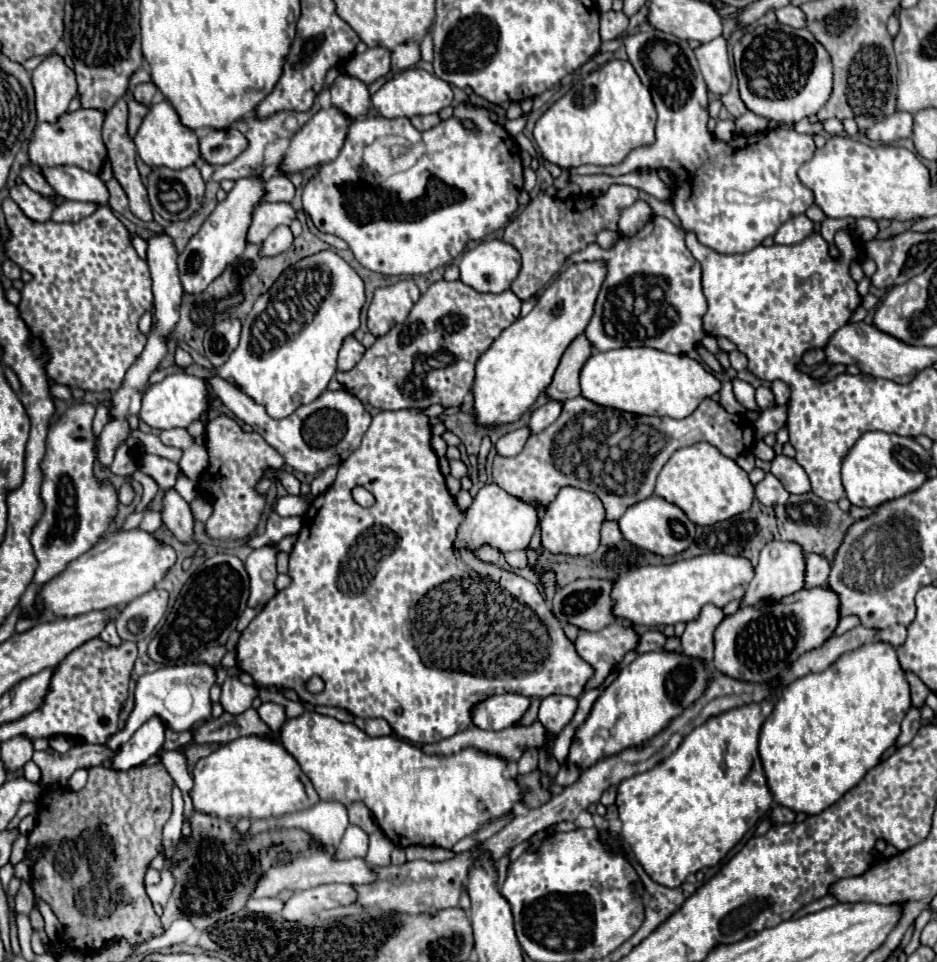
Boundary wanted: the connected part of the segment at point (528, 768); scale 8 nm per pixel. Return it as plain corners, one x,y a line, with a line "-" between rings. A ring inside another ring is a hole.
528,748
524,756
518,760
518,774
528,774
538,768
538,748

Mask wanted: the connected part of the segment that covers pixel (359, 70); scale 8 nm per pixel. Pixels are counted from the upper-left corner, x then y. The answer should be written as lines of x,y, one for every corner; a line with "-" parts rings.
368,48
364,54
354,54
344,66
344,72
348,76
354,76
364,84
376,82
390,70
392,70
390,52
386,48

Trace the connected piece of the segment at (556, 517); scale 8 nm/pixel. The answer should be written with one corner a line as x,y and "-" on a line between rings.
562,488
552,504
546,506
546,514
540,520
542,528
542,546
554,554
592,554
600,544
600,526
606,520
606,512
602,500
594,492
586,492
580,488

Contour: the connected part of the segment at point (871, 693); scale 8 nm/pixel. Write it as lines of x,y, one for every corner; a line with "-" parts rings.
868,642
864,644
862,648
858,650
852,650
852,652
846,652
844,656
840,656
828,670
820,672
820,674
808,674
800,680
794,680
792,684
788,684
780,698
776,700
776,706
774,706
774,712
770,714
770,718
766,718
764,726
762,726
762,732
760,732
760,758
762,758
762,766
764,766
764,774
766,774
766,782
768,782
768,788
772,792
772,798
776,804
780,806
786,806
790,808
792,812
804,812
808,816
814,816
814,814
820,814
824,808
832,806
840,796
844,796
844,792
848,792
850,788
854,788
862,778
864,774
874,768
878,762
880,762
880,756
884,754
884,750
888,750
894,740
898,738
900,734
900,722
902,718
906,716
910,708
910,690
908,690
908,682
904,680
904,672
902,668
898,666
898,658
896,658
896,650
890,646
890,644
884,644
884,642

